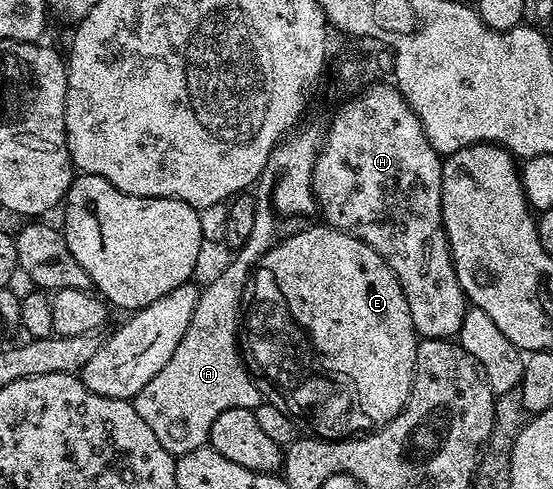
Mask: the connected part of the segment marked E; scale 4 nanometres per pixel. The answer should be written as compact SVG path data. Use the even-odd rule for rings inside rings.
M315 225L280 241L262 260L270 263L270 267L274 267L274 275L278 275L278 283L282 283L282 291L286 291L286 299L290 299L290 307L294 307L294 315L298 315L298 319L302 319L302 323L306 323L306 327L310 327L310 331L314 331L314 343L318 343L318 347L322 347L320 354L326 355L324 362L330 363L330 367L338 367L338 372L343 377L351 377L358 382L359 395L362 395L362 407L373 420L392 422L402 412L410 396L414 380L414 366L416 365L416 349L420 342L420 336L412 325L412 313L408 309L404 289L400 285L396 273L392 273L392 269L384 261L384 257L380 257L380 253L376 253L376 249L372 249L372 245L368 245L348 233L338 231L329 225Z

